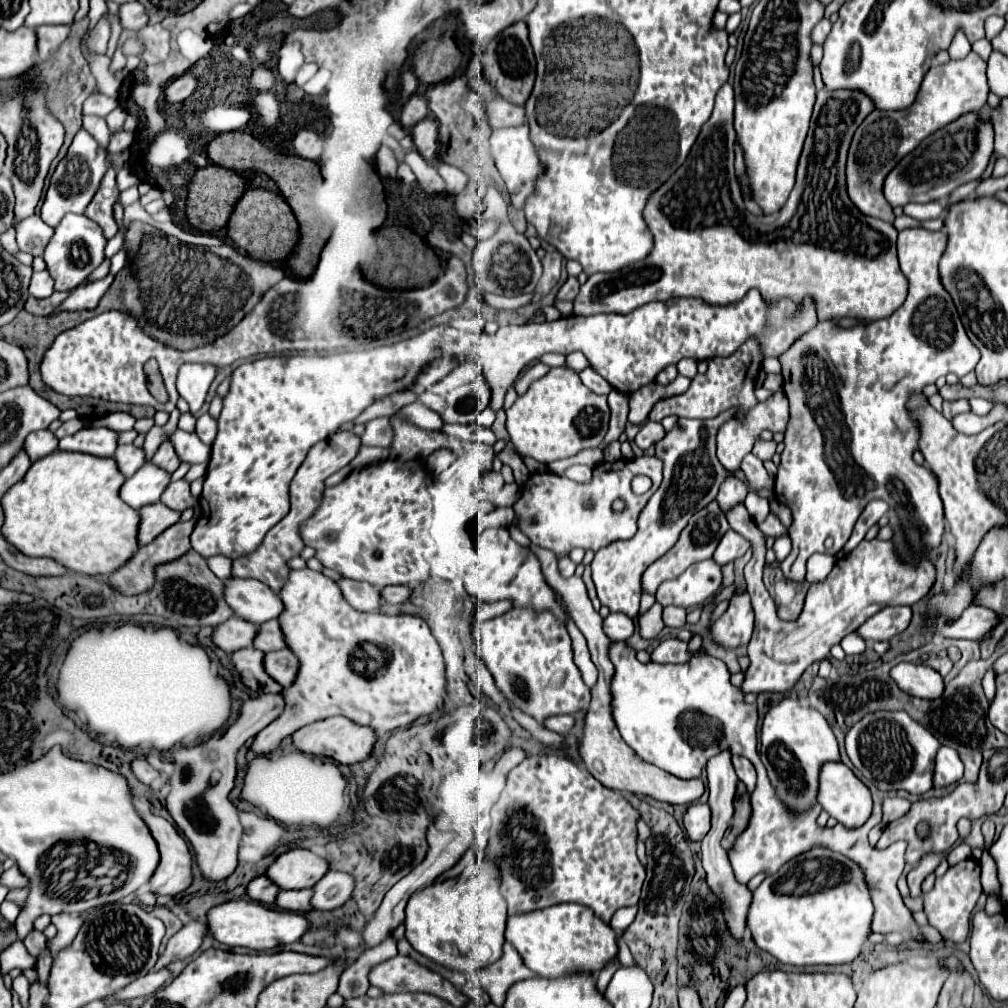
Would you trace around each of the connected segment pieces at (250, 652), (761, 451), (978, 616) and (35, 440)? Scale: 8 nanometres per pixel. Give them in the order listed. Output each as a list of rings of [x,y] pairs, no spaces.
[[[240,649],[238,653],[230,655],[234,661],[234,667],[240,671],[242,681],[252,691],[260,693],[280,693],[284,687],[272,679],[264,669],[264,653],[260,649]]]
[[[758,439],[758,441],[754,443],[752,453],[754,453],[756,457],[760,457],[762,461],[772,459],[772,455],[776,453],[776,441],[764,441],[764,439]]]
[[[972,605],[962,613],[962,617],[946,627],[938,627],[938,631],[944,637],[960,637],[960,639],[982,639],[984,635],[990,635],[994,627],[1002,619],[994,609],[982,607],[982,605]]]
[[[50,431],[32,433],[24,443],[24,449],[26,449],[32,463],[46,457],[46,455],[50,455],[52,451],[56,451],[56,447],[58,447],[58,441],[54,439],[54,435]]]

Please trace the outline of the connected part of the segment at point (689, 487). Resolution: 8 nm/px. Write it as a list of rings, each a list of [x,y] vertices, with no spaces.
[[[732,411],[720,413],[716,419],[678,419],[674,429],[656,443],[656,457],[664,463],[664,481],[640,513],[636,535],[602,547],[592,561],[598,599],[610,611],[626,613],[632,619],[638,615],[642,573],[676,543],[690,517],[714,501],[720,485],[730,477],[730,471],[716,457],[716,433],[730,417]]]

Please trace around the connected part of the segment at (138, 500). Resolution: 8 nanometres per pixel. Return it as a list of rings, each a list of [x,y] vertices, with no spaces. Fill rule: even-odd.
[[[146,463],[140,473],[134,473],[122,485],[122,499],[134,509],[142,509],[144,505],[158,503],[168,485],[170,473],[158,469],[154,463]]]

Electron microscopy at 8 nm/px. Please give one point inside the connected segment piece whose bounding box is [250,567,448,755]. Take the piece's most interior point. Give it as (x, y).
(330, 637)

